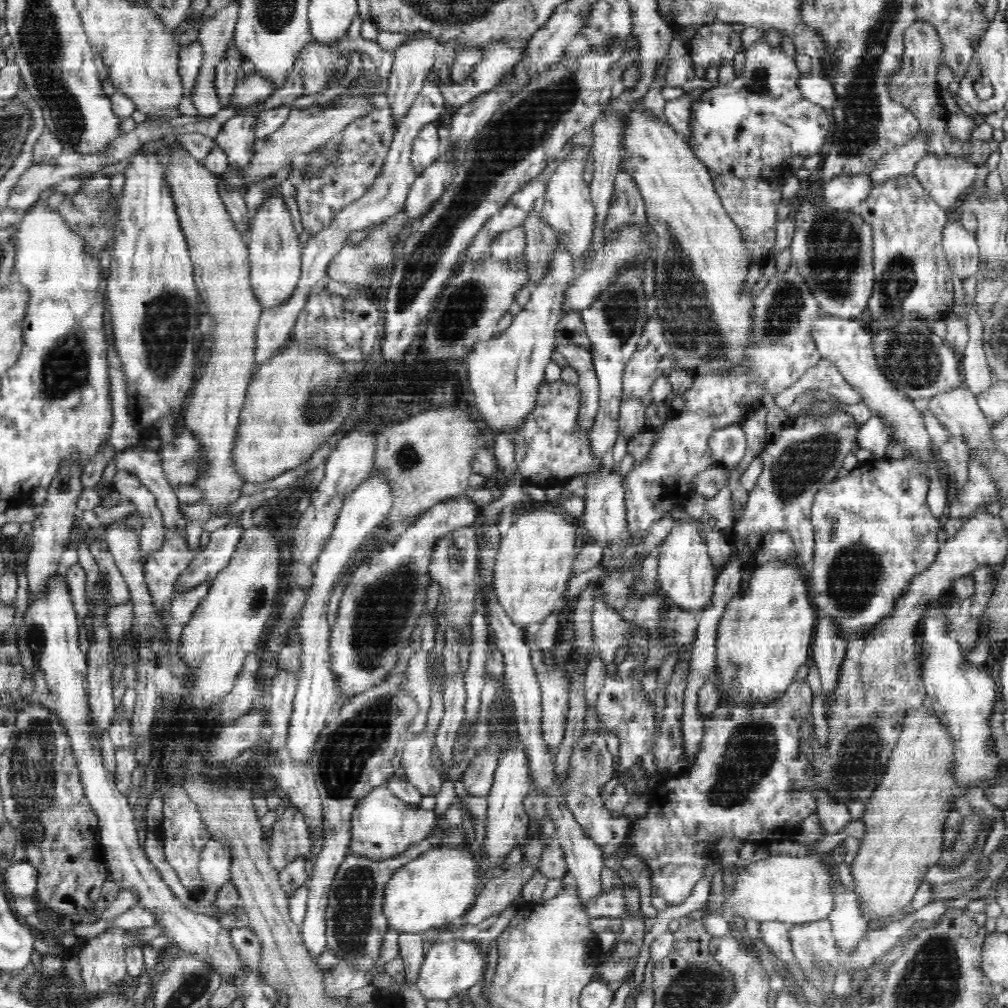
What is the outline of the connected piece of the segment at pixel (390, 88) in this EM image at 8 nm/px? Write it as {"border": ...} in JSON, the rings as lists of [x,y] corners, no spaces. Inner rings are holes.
{"border":[[[420,32],[406,42],[403,42],[393,51],[394,60],[391,76],[386,82],[387,88],[387,99],[392,109],[392,117],[394,117],[394,128],[395,122],[403,115],[408,112],[412,103],[418,97],[418,94],[422,91],[425,81],[427,80],[429,73],[431,72],[432,66],[436,60],[436,46],[439,41],[432,37],[430,34]]]}

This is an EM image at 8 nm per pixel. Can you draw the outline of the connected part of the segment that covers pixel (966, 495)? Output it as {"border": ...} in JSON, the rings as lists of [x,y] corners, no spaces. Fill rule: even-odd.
{"border":[[[975,458],[968,460],[969,480],[957,498],[947,504],[945,518],[963,518],[982,505],[990,505],[1000,500],[999,487],[987,473],[987,467]]]}

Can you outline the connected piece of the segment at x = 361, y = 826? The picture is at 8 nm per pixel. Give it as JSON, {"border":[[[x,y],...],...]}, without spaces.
{"border":[[[386,786],[369,790],[355,806],[351,816],[349,854],[365,856],[374,862],[402,854],[410,845],[431,833],[437,816],[433,810],[423,811],[400,800]]]}

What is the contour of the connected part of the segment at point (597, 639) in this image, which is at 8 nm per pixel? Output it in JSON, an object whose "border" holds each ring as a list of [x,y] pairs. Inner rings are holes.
{"border":[[[594,583],[594,610],[592,614],[593,641],[602,662],[613,667],[616,650],[632,642],[630,623],[626,622],[613,608],[608,608],[597,594]]]}

